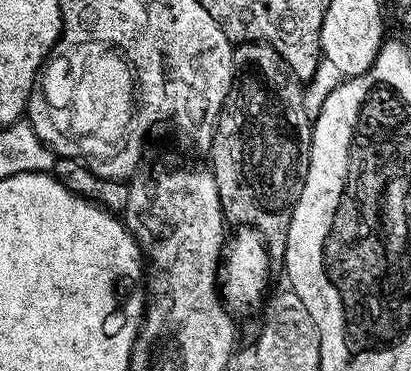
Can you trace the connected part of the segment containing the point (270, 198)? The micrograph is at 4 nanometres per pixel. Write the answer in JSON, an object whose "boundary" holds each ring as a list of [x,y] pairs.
{"boundary":[[[241,43],[232,53],[232,88],[222,105],[218,125],[214,129],[210,156],[210,170],[218,185],[218,197],[229,224],[253,227],[264,238],[271,266],[283,268],[286,237],[294,217],[294,205],[302,197],[306,173],[310,165],[313,119],[306,117],[301,80],[288,70],[286,61],[269,43]]]}

